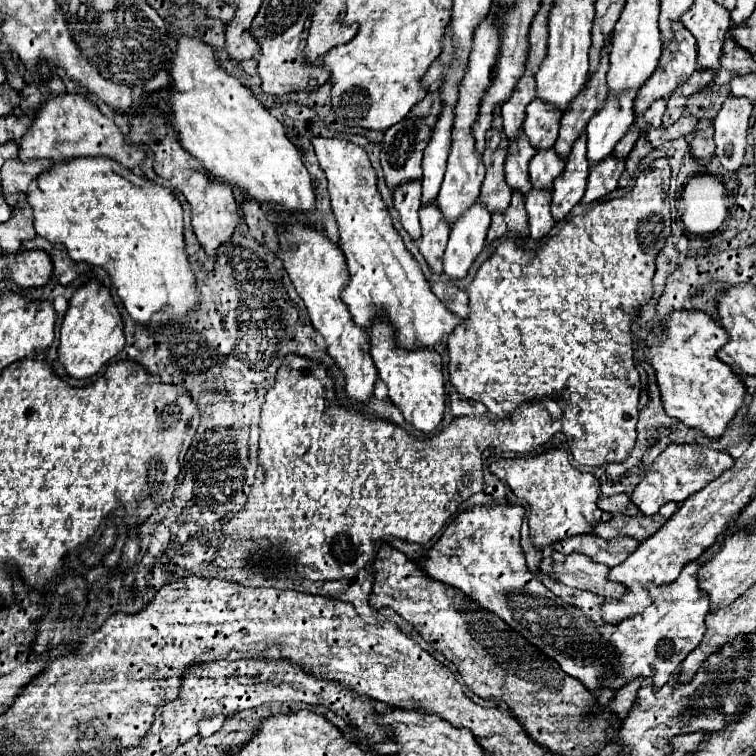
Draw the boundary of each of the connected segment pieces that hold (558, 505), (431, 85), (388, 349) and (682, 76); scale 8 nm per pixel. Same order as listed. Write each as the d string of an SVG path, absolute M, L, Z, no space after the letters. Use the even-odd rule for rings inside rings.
M552 449L528 459L498 459L490 465L490 471L504 481L516 497L526 499L530 505L530 539L536 549L544 549L574 535L592 533L594 525L612 519L612 515L602 511L596 503L600 497L596 477L572 467L564 449Z
M450 35L444 37L444 49L442 49L442 55L432 63L432 67L426 71L424 79L422 79L422 87L426 89L426 97L416 103L410 111L410 115L406 115L406 119L402 123L396 123L394 127L390 127L386 133L384 133L384 143L382 143L382 151L380 151L380 163L382 163L382 171L384 171L384 179L386 179L386 185L394 191L394 187L398 187L398 183L408 183L410 179L420 179L422 177L422 167L420 167L420 161L422 161L422 151L426 147L426 141L430 139L432 135L432 127L438 119L438 113L440 113L440 97L438 97L438 83L440 83L440 75L442 75L442 67L444 63L450 59L450 51L452 51L452 45L450 45Z
M386 321L376 323L370 331L370 343L372 343L372 359L378 369L380 379L388 385L390 401L402 411L406 423L410 423L416 431L430 433L434 431L446 411L448 395L444 389L444 375L442 375L442 357L432 349L416 349L406 351L396 347L394 333L386 325Z
M674 23L674 39L662 49L662 59L654 75L642 85L634 99L634 113L642 117L644 111L658 99L668 99L676 87L698 69L696 65L696 39L682 25Z

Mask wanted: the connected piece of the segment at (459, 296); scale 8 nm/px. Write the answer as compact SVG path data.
M434 283L432 285L432 291L434 295L454 313L458 315L460 319L468 319L470 315L470 307L468 307L468 293L458 289L458 287L452 287L452 285L446 285L446 283Z

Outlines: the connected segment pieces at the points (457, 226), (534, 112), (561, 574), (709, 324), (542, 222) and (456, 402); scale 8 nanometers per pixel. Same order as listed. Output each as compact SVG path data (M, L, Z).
M474 203L450 229L450 241L448 247L444 251L444 273L452 279L464 279L468 275L468 269L472 267L472 263L476 261L476 257L480 255L480 251L484 249L484 241L486 241L486 233L490 227L490 213L478 203Z
M534 99L526 107L526 119L522 131L528 135L528 141L534 143L534 147L540 149L552 149L558 137L560 127L560 113L558 109L542 103L542 99Z
M552 549L552 557L544 557L544 573L570 587L586 589L606 599L618 599L626 595L626 587L622 587L622 583L608 579L610 569L606 565L594 563L580 553L562 555Z
M674 311L668 317L666 333L658 333L660 329L654 329L646 343L650 347L648 361L656 371L666 413L684 425L702 431L708 439L722 437L748 395L746 385L732 367L716 357L718 349L724 347L730 337L702 311Z
M532 189L526 195L526 211L528 211L528 223L530 223L530 239L540 241L544 239L550 229L554 227L554 219L550 215L550 201L552 191L548 189Z
M452 393L452 395L450 395L450 413L452 413L454 417L472 415L472 413L474 413L474 403L460 399L458 393Z

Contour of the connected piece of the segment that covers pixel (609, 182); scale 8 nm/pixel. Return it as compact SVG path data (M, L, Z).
M610 155L606 161L590 167L586 195L582 197L580 203L586 207L586 205L602 199L610 191L614 191L618 187L618 179L622 177L622 171L624 171L624 161L614 159L614 155Z

